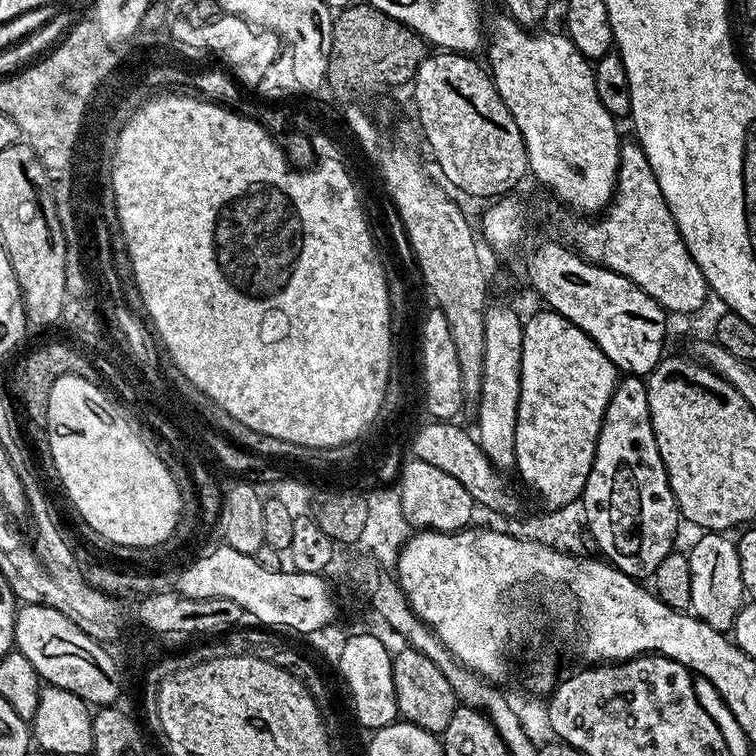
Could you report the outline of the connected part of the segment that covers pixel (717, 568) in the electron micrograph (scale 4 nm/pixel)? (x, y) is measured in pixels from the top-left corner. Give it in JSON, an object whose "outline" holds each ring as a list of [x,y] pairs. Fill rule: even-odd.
{"outline":[[[708,532],[687,553],[690,562],[691,611],[702,622],[727,633],[736,623],[736,615],[746,603],[742,586],[742,566],[735,543],[727,535]]]}

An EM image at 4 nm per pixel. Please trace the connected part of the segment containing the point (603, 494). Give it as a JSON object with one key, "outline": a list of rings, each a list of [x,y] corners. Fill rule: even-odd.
{"outline":[[[631,374],[625,375],[623,378],[617,379],[616,388],[612,391],[612,397],[610,402],[606,406],[606,414],[604,415],[604,421],[602,422],[602,430],[598,434],[598,446],[596,447],[596,453],[594,454],[594,462],[592,463],[592,469],[588,475],[588,481],[584,487],[584,495],[582,497],[586,508],[586,532],[587,535],[593,536],[596,539],[596,544],[601,548],[603,559],[607,563],[612,564],[620,572],[626,573],[627,576],[633,578],[648,578],[655,572],[658,562],[662,562],[662,558],[666,558],[668,552],[673,551],[674,545],[672,544],[676,540],[676,527],[682,524],[682,517],[676,506],[676,499],[674,494],[670,490],[670,482],[668,481],[668,475],[666,474],[666,466],[662,462],[662,454],[658,454],[658,442],[654,438],[652,433],[652,423],[650,422],[650,406],[648,405],[648,386],[647,383],[641,377]]]}

